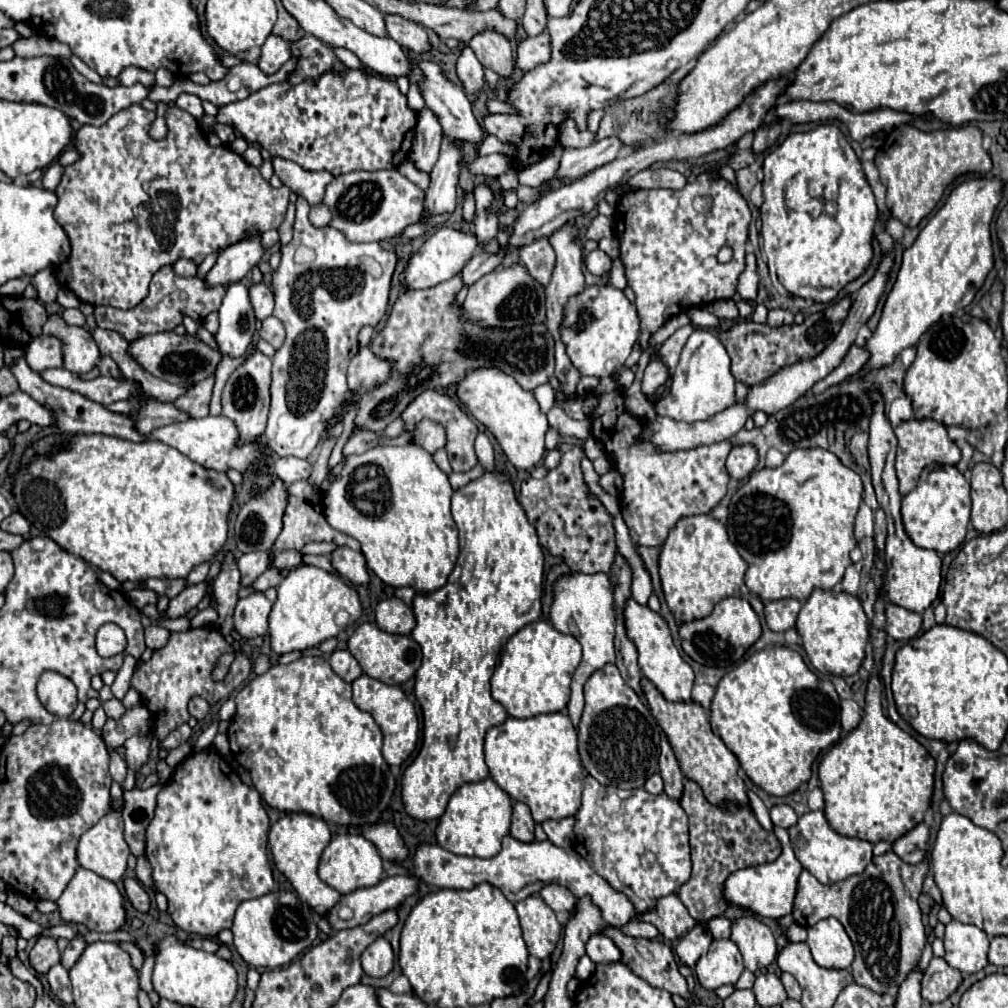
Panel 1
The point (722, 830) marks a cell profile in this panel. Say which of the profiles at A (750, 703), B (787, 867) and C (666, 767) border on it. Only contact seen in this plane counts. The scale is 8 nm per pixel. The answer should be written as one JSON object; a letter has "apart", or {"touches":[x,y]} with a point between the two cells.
{"A":"apart","B":{"touches":[751,866]},"C":{"touches":[683,789]}}

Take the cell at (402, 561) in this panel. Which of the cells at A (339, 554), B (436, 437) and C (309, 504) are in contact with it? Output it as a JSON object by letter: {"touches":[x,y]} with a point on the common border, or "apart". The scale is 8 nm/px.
{"A":{"touches":[364,560]},"B":{"touches":[422,447]},"C":{"touches":[336,529]}}

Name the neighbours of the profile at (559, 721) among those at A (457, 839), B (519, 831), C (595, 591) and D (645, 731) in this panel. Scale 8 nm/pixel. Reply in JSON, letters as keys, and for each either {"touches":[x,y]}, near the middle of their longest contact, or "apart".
{"A":{"touches":[501,788]},"B":{"touches":[528,808]},"C":{"touches":[570,719]},"D":{"touches":[577,749]}}

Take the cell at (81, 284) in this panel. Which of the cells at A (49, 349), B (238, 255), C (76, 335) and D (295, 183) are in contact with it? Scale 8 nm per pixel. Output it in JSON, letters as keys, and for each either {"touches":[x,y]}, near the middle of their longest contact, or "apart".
{"A":"apart","B":{"touches":[239,242]},"C":"apart","D":{"touches":[288,187]}}

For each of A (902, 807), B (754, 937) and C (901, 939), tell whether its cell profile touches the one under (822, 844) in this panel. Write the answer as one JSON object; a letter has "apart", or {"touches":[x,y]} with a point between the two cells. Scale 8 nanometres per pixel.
{"A":{"touches":[843,834]},"B":"apart","C":{"touches":[839,880]}}

